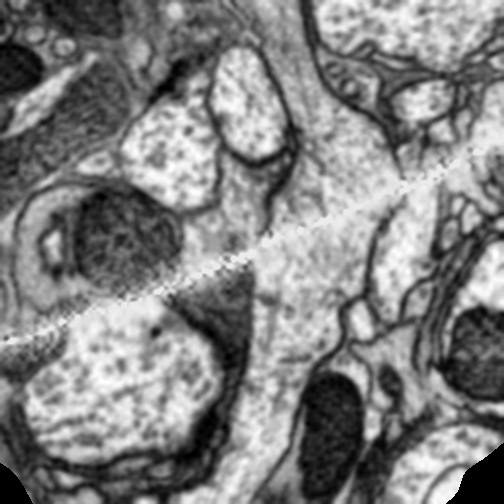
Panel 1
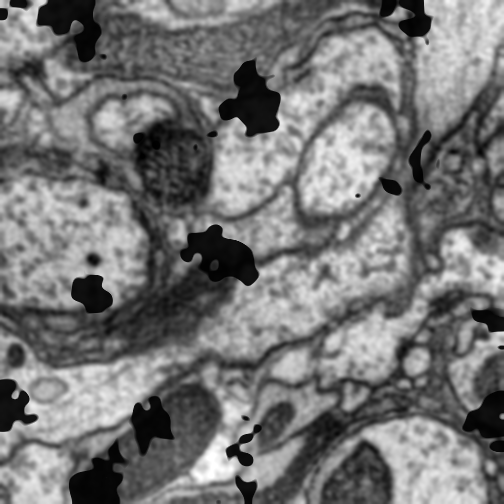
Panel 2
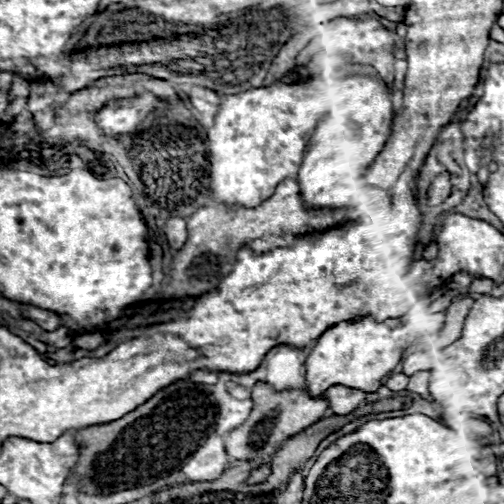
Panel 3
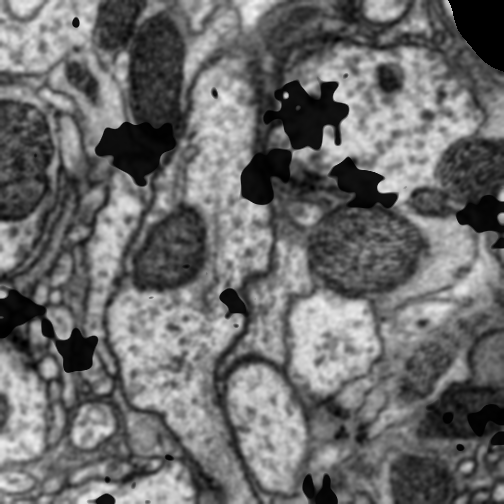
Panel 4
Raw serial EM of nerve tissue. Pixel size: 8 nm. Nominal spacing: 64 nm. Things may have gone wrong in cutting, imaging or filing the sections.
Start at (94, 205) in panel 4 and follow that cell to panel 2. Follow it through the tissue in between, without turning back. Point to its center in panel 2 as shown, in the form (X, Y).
(354, 394)

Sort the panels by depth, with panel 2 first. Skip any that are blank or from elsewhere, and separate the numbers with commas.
2, 3, 1, 4

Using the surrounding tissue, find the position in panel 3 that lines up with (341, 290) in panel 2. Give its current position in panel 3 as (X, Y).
(337, 290)

